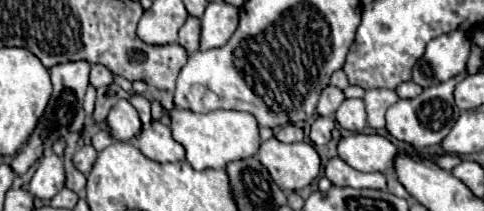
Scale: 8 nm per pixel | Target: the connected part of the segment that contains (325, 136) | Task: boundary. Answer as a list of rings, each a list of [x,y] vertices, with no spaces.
[[[319,116],[311,124],[311,132],[309,132],[313,144],[327,144],[331,140],[331,130],[335,128],[335,124],[337,124],[335,116]]]

